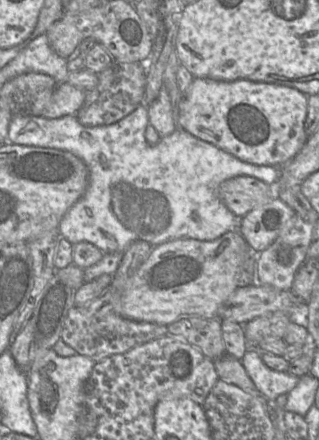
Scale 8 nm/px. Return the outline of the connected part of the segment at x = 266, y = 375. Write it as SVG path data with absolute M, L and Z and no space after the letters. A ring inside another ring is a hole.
M249 348L240 361L267 400L276 401L279 395L288 394L299 382L300 377L275 371L265 365L258 348Z

